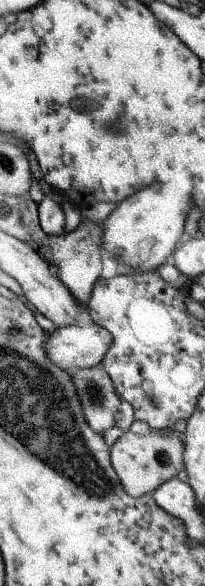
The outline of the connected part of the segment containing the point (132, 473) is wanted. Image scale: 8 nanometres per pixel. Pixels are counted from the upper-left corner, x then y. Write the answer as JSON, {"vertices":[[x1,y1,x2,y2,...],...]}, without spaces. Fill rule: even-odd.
{"vertices":[[128,429,109,447,109,460,123,490,137,498,150,494,161,483,176,476,183,468,182,452,183,443,175,433,166,435,150,429,147,435,140,435]]}

